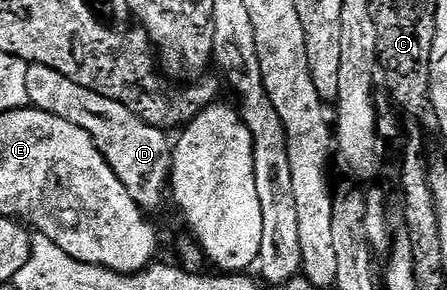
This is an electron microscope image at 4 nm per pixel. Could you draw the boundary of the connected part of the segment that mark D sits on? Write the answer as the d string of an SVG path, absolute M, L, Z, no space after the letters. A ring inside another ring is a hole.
M30 65L23 77L25 98L32 109L54 114L83 128L141 209L152 212L160 208L171 186L171 138L169 142L170 135L166 131L147 124L123 108L123 104L83 88L75 84L75 80L67 80L67 76L55 72L55 68Z

